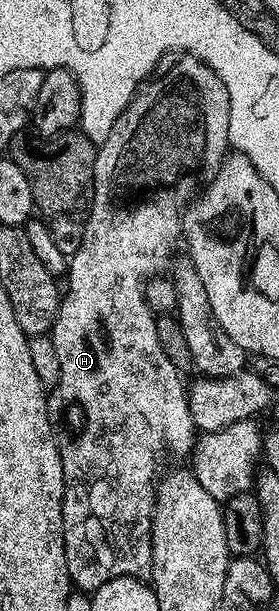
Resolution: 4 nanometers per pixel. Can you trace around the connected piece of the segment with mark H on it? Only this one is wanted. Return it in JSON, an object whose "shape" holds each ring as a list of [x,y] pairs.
{"shape":[[[175,51],[162,57],[154,74],[148,77],[139,86],[134,97],[128,100],[126,111],[113,123],[109,135],[98,146],[95,155],[95,193],[91,196],[89,212],[86,214],[88,217],[85,217],[81,251],[77,251],[75,256],[70,258],[69,272],[65,277],[65,292],[59,302],[59,314],[49,334],[52,345],[56,349],[57,359],[60,360],[60,379],[50,390],[47,398],[47,412],[50,413],[52,422],[57,423],[57,440],[63,468],[63,542],[67,570],[71,576],[72,586],[76,590],[94,591],[115,577],[142,578],[150,570],[151,520],[155,514],[157,488],[155,456],[159,453],[159,440],[167,436],[173,444],[180,445],[184,451],[190,450],[195,444],[197,430],[187,403],[185,381],[183,385],[174,363],[163,354],[163,345],[159,342],[159,329],[155,326],[157,317],[146,303],[144,284],[148,278],[164,272],[167,256],[171,253],[171,244],[178,237],[180,240],[183,233],[184,212],[193,194],[200,188],[199,176],[206,169],[214,171],[223,164],[224,156],[229,149],[230,114],[229,91],[225,91],[225,83],[221,83],[221,79],[215,76],[214,71],[200,57],[195,57],[186,51]]]}

